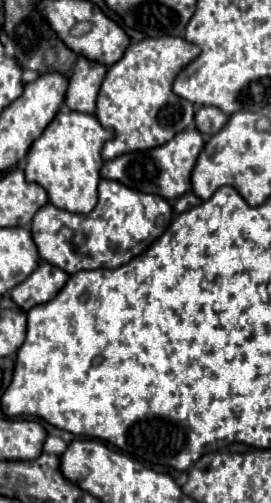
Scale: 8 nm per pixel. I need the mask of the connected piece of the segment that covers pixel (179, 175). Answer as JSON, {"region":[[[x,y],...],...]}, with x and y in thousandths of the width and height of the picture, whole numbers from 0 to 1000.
{"region":[[[686,254],[679,262],[657,262],[620,286],[531,298],[531,310],[524,302],[472,302],[421,318],[384,322],[369,346],[376,354],[428,358],[487,378],[517,378],[531,386],[576,386],[613,398],[649,398],[657,390],[701,378],[701,342],[745,294],[753,294],[745,266],[723,254]]]}

